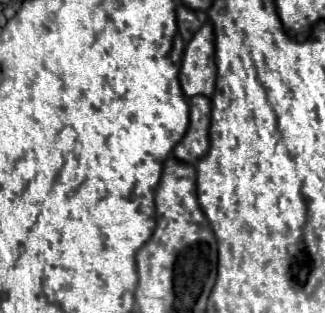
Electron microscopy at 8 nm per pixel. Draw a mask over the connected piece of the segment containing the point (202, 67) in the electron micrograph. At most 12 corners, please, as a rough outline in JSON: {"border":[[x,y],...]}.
{"border":[[206,21],[186,45],[180,85],[186,97],[216,87],[214,27]]}

